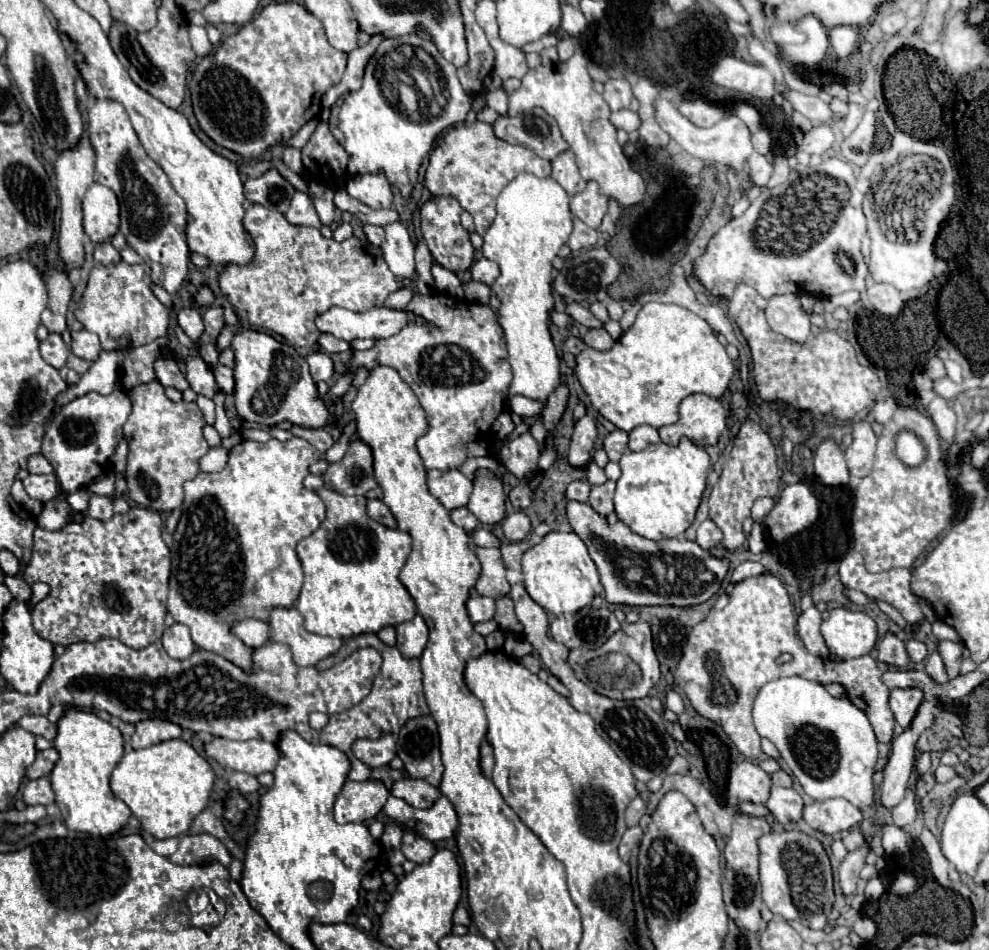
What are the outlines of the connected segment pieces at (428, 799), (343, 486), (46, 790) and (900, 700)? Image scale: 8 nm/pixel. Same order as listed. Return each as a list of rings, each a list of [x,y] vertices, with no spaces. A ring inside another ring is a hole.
[[[404,777],[400,781],[396,781],[390,789],[390,793],[394,797],[404,799],[408,805],[412,807],[420,807],[426,809],[428,805],[432,805],[438,797],[438,789],[428,785],[424,779],[412,779],[412,777]]]
[[[360,439],[350,443],[342,461],[332,463],[324,473],[324,485],[340,495],[366,495],[378,487],[372,469],[372,451]]]
[[[48,777],[28,781],[24,785],[22,795],[24,795],[26,805],[52,805],[54,803],[54,793],[52,793]]]
[[[916,687],[890,691],[890,709],[892,709],[892,713],[894,713],[894,717],[902,729],[906,729],[910,725],[922,699],[924,699],[924,693]]]

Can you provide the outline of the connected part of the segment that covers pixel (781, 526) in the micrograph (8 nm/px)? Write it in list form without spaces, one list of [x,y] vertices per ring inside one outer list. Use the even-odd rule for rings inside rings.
[[[804,483],[788,485],[778,497],[778,505],[768,513],[766,527],[776,543],[792,539],[818,519],[818,499]]]

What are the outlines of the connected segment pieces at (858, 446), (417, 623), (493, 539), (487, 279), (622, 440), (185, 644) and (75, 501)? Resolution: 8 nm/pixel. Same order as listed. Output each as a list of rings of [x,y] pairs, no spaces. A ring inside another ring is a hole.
[[[856,421],[852,429],[852,443],[846,449],[848,469],[854,477],[866,477],[872,471],[876,451],[876,435],[868,421]]]
[[[416,613],[414,619],[396,625],[396,633],[398,633],[396,647],[400,649],[400,653],[404,653],[404,657],[422,655],[422,651],[428,643],[428,627],[426,627],[422,615]]]
[[[476,529],[472,537],[474,537],[474,543],[480,547],[500,547],[500,539],[490,529]]]
[[[480,257],[474,261],[474,265],[470,267],[470,275],[474,281],[480,281],[480,283],[486,283],[486,285],[492,285],[496,281],[496,277],[500,275],[500,269],[494,261],[486,259],[486,257]]]
[[[622,429],[608,433],[604,439],[604,451],[608,453],[610,461],[618,461],[622,457],[622,453],[626,451],[626,447],[628,447],[628,433]]]
[[[174,623],[172,627],[168,627],[164,631],[162,645],[172,659],[186,659],[196,649],[188,627],[180,625],[180,623]]]
[[[80,489],[76,493],[70,493],[70,495],[64,495],[64,499],[68,501],[68,505],[72,507],[72,511],[76,513],[84,513],[86,507],[88,507],[88,497],[90,497],[90,491],[88,489]]]

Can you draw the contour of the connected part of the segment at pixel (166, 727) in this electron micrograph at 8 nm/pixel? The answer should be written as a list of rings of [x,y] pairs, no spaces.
[[[146,719],[136,723],[136,731],[130,739],[132,749],[142,749],[142,747],[150,747],[168,739],[176,739],[180,737],[182,729],[170,721],[160,721],[160,719]]]

